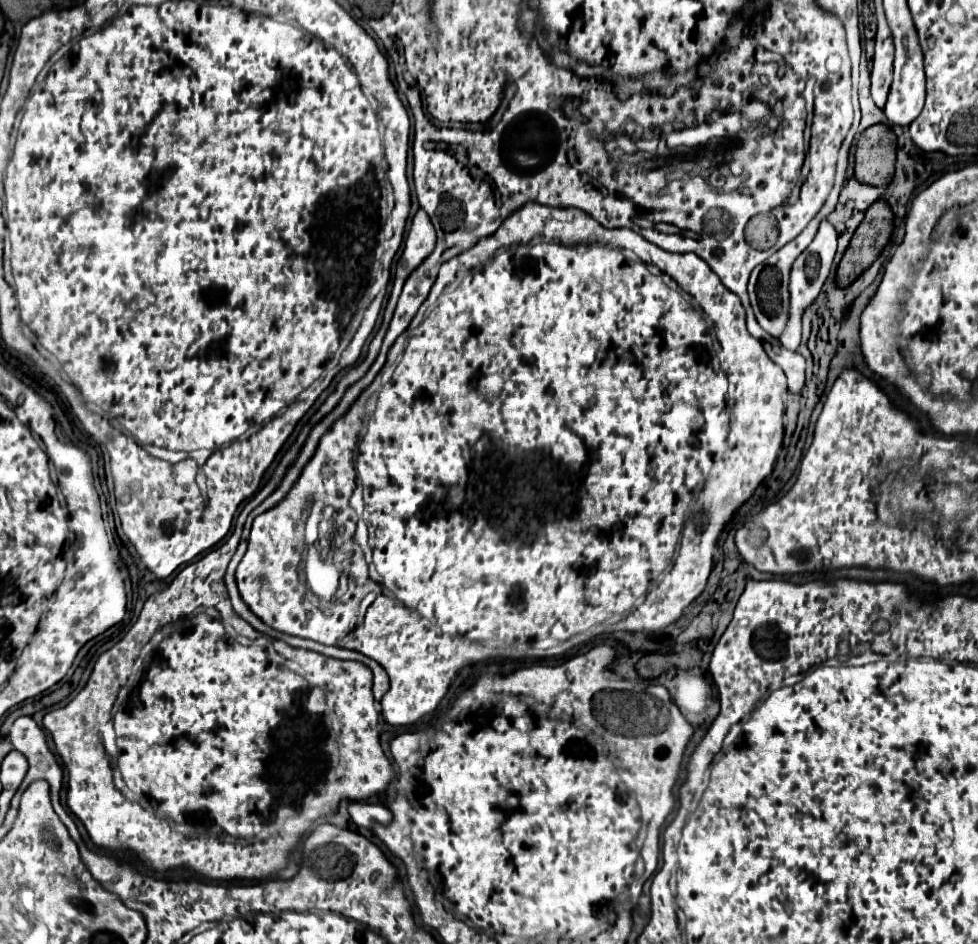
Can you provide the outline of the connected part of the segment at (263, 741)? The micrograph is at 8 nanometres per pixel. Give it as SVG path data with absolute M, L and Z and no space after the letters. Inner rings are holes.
M238 533L236 535L232 535L232 537L228 537L222 545L218 545L218 547L214 547L212 551L208 551L206 555L202 555L202 559L198 561L198 563L192 563L190 567L184 567L182 571L178 571L178 575L172 579L172 583L166 587L166 589L162 589L160 593L154 593L154 595L150 595L148 599L146 599L146 603L144 603L144 607L142 607L142 613L140 613L140 617L136 619L136 623L126 631L126 635L124 635L124 639L120 639L112 649L108 649L108 651L104 651L98 659L96 659L96 663L94 663L94 669L92 669L92 673L90 673L90 679L88 679L88 683L86 683L86 687L66 705L66 707L62 707L62 709L54 709L54 711L50 711L50 713L46 713L44 715L44 719L42 719L42 725L44 725L44 729L52 735L52 741L54 741L54 745L56 745L56 753L60 755L60 759L62 759L62 763L64 763L64 769L68 771L68 789L66 789L66 805L68 805L68 809L80 819L80 823L86 827L86 831L88 831L88 835L90 835L90 839L92 839L92 843L96 845L96 847L102 847L102 849L106 849L106 851L126 851L126 853L130 853L132 857L136 857L142 865L146 865L146 869L150 869L150 871L156 871L156 873L164 873L164 871L170 871L170 869L188 869L190 873L194 873L194 875L198 875L198 877L206 877L206 879L214 879L214 881L232 881L232 879L266 879L266 877L272 877L272 875L276 875L280 869L284 869L286 865L288 865L288 861L290 861L290 851L294 851L294 847L298 845L298 841L300 841L300 837L304 835L304 831L306 829L310 829L320 817L326 817L326 815L332 815L332 813L336 813L338 811L338 805L340 805L340 801L332 801L332 797L336 797L336 785L340 785L340 777L344 777L344 773L348 773L348 785L360 785L360 789L364 789L364 793L360 793L360 801L362 799L368 799L368 797L372 797L372 795L378 795L378 793L382 793L384 789L386 789L386 785L390 783L390 779L392 779L392 775L394 775L394 767L392 767L392 763L388 761L388 757L384 757L384 765L380 765L380 769L372 769L372 765L368 765L368 769L364 769L364 765L356 765L356 761L348 761L348 757L380 757L380 761L382 761L382 755L384 755L384 751L382 751L382 747L380 747L380 737L378 737L378 727L376 727L376 723L378 723L378 713L376 713L376 709L374 709L374 697L372 697L372 671L366 667L366 665L362 665L362 663L352 663L352 661L342 661L342 659L334 659L334 657L326 657L326 655L322 655L322 653L312 653L312 651L308 649L301 648L293 648L289 646L282 640L273 639L268 635L264 635L263 633L259 634L259 631L256 629L252 629L246 621L240 621L240 617L234 617L236 613L232 613L232 605L230 605L230 601L228 601L228 591L226 591L226 585L224 585L224 573L226 573L226 567L228 567L228 563L230 563L230 559L232 559L232 555L234 555L234 551L236 551L236 545L238 545ZM198 607L216 607L218 611L222 611L222 621L220 619L214 619L214 617L210 617L210 615L206 615L206 613L198 613L198 615L192 615ZM224 625L232 625L234 627L234 631L238 633L238 635L244 635L244 637L248 637L248 639L252 639L252 649L244 649L244 645L242 643L238 643L238 641L234 641L232 637L228 637L226 635L226 631L224 631ZM158 627L162 627L160 631L158 631L158 637L160 637L160 641L158 641L158 645L156 645L156 649L154 649L154 659L152 659L152 663L148 665L148 669L142 673L142 683L138 685L138 689L130 695L130 703L132 703L132 707L126 707L126 709L122 709L122 711L116 711L114 715L110 715L110 709L112 709L112 705L114 705L114 701L116 701L116 693L118 693L118 689L120 689L120 685L124 685L126 683L126 679L130 677L130 673L132 673L132 663L134 663L134 659L136 659L136 655L138 655L138 651L142 649L142 645L152 637L152 633L158 629ZM318 681L328 689L328 691L332 691L329 694L324 691L324 689L320 689L318 687ZM110 717L112 717L112 725L114 725L114 731L116 731L116 745L118 751L110 752L109 748L104 748L102 745L102 737L100 737L100 723L108 723L110 721ZM142 799L148 799L148 801L154 801L156 803L156 807L158 807L158 815L160 818L156 816L153 812L149 812L146 810L142 810ZM282 811L286 811L286 817L282 817L282 825L278 825L278 827L282 827L282 833L278 833L276 837L270 837L270 839L264 839L264 841L254 841L254 843L248 843L248 845L240 845L240 841L248 841L248 839L254 839L254 837L258 837L266 827L270 827L270 823L276 823L276 821L280 821L278 817L278 813L282 813ZM172 825L178 825L180 827L180 831L182 833L178 833ZM198 839L236 839L236 841L198 841Z

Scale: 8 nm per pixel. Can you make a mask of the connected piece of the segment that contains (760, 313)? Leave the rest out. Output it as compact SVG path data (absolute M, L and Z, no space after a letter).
M836 181L836 183L834 183L834 189L832 189L832 193L830 193L830 197L828 197L828 201L826 201L824 207L818 211L818 215L810 221L810 225L808 225L796 239L792 239L792 241L786 243L782 249L778 249L774 255L770 255L770 257L762 263L762 269L760 269L760 271L752 271L752 275L750 275L750 281L748 281L748 295L750 295L750 303L752 303L752 309L754 309L754 315L756 315L758 323L760 323L760 327L762 327L764 331L768 331L768 333L770 333L772 337L776 337L776 339L778 339L778 337L782 335L782 331L786 329L788 317L790 317L790 295L788 295L788 275L790 275L790 267L792 267L794 259L796 259L796 257L810 245L810 241L814 239L820 221L826 219L826 217L832 213L832 209L836 207L840 189L842 189L842 185L840 185L840 181Z

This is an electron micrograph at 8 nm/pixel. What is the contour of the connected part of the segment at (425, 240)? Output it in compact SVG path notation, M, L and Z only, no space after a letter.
M418 209L418 213L412 219L412 227L408 231L404 251L396 263L396 281L394 281L394 291L400 289L406 281L406 277L432 253L436 243L436 233L430 223L428 213Z

